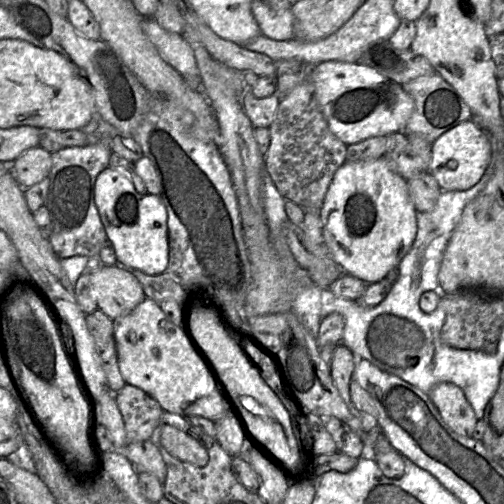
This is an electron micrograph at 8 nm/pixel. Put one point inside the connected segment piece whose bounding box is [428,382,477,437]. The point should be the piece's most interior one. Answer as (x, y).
(450, 401)

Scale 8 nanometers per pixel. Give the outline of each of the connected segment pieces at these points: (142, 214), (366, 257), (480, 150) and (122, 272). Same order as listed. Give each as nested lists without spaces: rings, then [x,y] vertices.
[[[108,167],[96,179],[94,200],[117,261],[147,275],[164,273],[169,260],[169,241],[168,214],[162,199],[138,193],[129,179]]]
[[[384,157],[373,161],[346,161],[334,174],[334,177],[325,194],[323,203],[319,209],[319,217],[322,222],[323,236],[332,258],[342,267],[342,269],[366,284],[372,284],[385,279],[392,269],[397,269],[399,263],[411,249],[417,233],[417,210],[409,193],[408,181],[396,173]]]
[[[474,120],[463,121],[438,137],[432,144],[429,173],[443,191],[463,191],[473,187],[490,163],[489,136]]]
[[[101,265],[88,274],[98,309],[112,320],[129,313],[146,298],[139,281],[128,270]]]

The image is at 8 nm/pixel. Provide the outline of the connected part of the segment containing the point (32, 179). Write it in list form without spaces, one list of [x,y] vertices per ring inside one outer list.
[[[41,147],[28,149],[11,164],[15,178],[23,188],[32,187],[50,177],[51,168],[51,153]]]

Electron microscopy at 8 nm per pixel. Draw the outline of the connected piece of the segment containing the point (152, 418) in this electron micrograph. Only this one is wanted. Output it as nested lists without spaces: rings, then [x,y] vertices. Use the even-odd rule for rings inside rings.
[[[129,384],[115,394],[115,400],[123,418],[126,444],[149,440],[165,412],[159,403]]]

